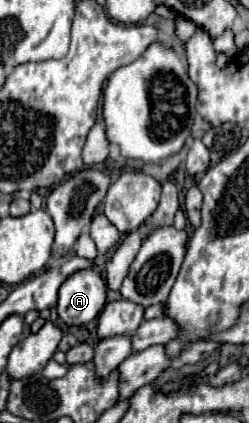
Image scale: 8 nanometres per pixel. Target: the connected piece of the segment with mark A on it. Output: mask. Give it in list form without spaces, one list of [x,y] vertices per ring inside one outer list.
[[[95,270],[71,274],[61,290],[57,314],[65,326],[81,326],[99,316],[107,302],[107,284]]]

